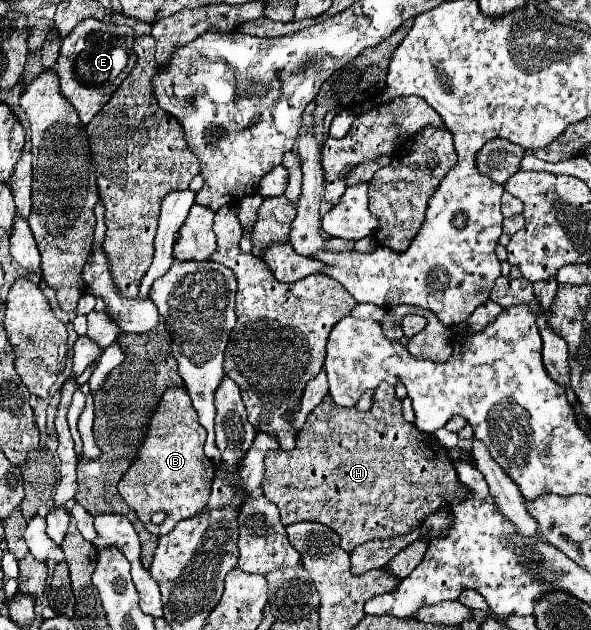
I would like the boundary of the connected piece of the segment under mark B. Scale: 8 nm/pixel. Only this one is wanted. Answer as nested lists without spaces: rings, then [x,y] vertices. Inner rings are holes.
[[[169,387],[149,419],[145,441],[141,443],[135,461],[117,485],[121,497],[137,513],[149,533],[169,533],[181,519],[189,519],[207,507],[215,465],[205,457],[203,443],[205,429],[197,421],[197,413],[191,407],[185,387]],[[157,511],[165,511],[167,515],[161,525],[151,523],[151,515]]]

